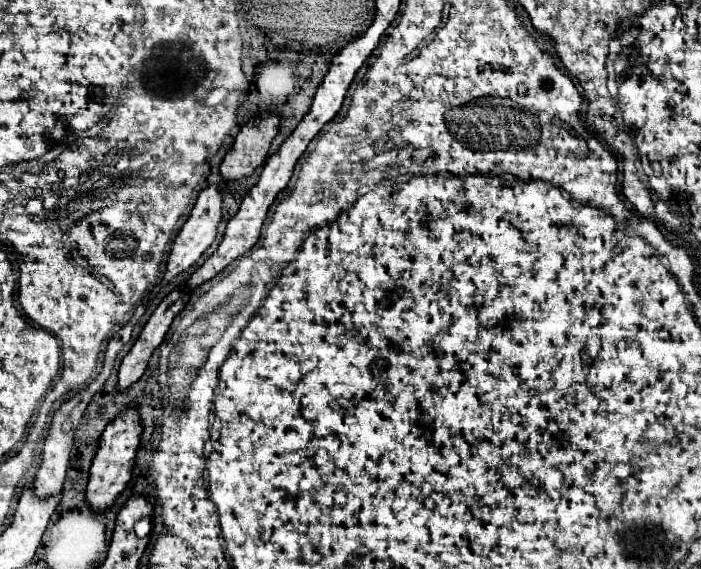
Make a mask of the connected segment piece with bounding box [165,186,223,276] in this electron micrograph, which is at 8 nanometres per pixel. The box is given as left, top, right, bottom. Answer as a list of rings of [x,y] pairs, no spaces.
[[[207,186],[205,190],[201,190],[193,210],[191,210],[191,216],[187,218],[187,222],[183,224],[183,228],[179,230],[175,242],[173,242],[173,248],[171,248],[171,254],[169,254],[169,262],[167,262],[167,272],[165,276],[177,276],[181,272],[185,272],[187,268],[191,268],[199,258],[201,254],[211,246],[211,242],[215,240],[217,236],[217,226],[223,218],[223,212],[221,212],[221,204],[223,204],[223,196],[221,196],[221,190],[219,186]]]

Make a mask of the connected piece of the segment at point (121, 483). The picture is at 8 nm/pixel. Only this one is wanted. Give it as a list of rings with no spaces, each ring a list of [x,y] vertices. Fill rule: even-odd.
[[[127,408],[119,412],[117,418],[111,420],[105,432],[101,434],[99,448],[91,466],[89,484],[87,484],[87,504],[95,508],[95,512],[107,510],[115,502],[115,498],[125,490],[127,482],[131,480],[133,466],[135,466],[135,452],[141,442],[141,432],[143,432],[143,426],[141,426],[139,412],[135,408]]]

